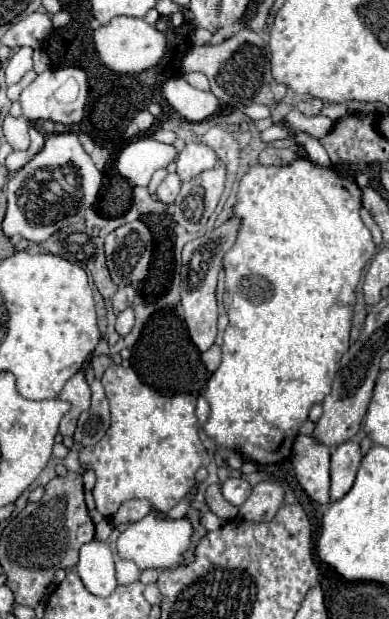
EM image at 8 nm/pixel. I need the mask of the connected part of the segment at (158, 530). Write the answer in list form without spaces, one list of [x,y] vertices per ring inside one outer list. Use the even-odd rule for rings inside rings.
[[[152,515],[144,517],[128,525],[128,529],[118,537],[118,555],[122,559],[134,561],[140,569],[174,569],[182,561],[182,553],[186,551],[192,535],[192,525],[188,519],[156,519]]]

